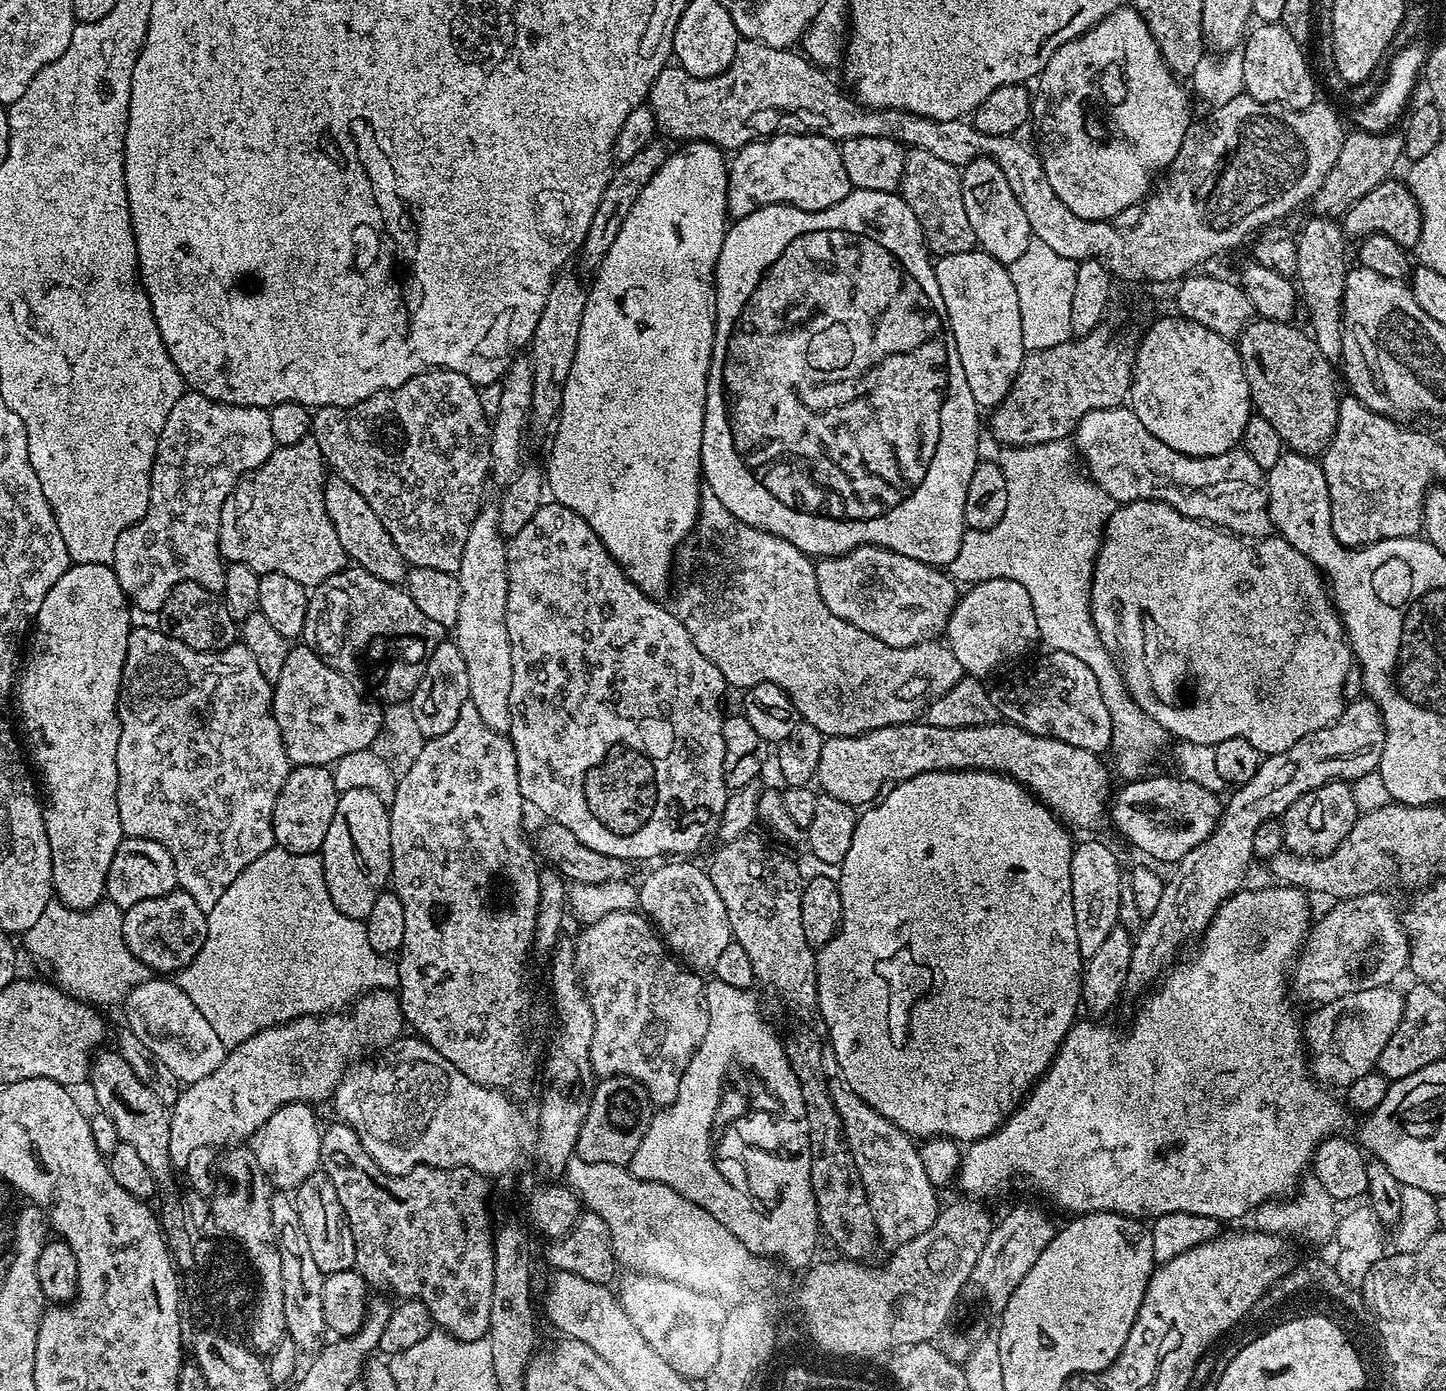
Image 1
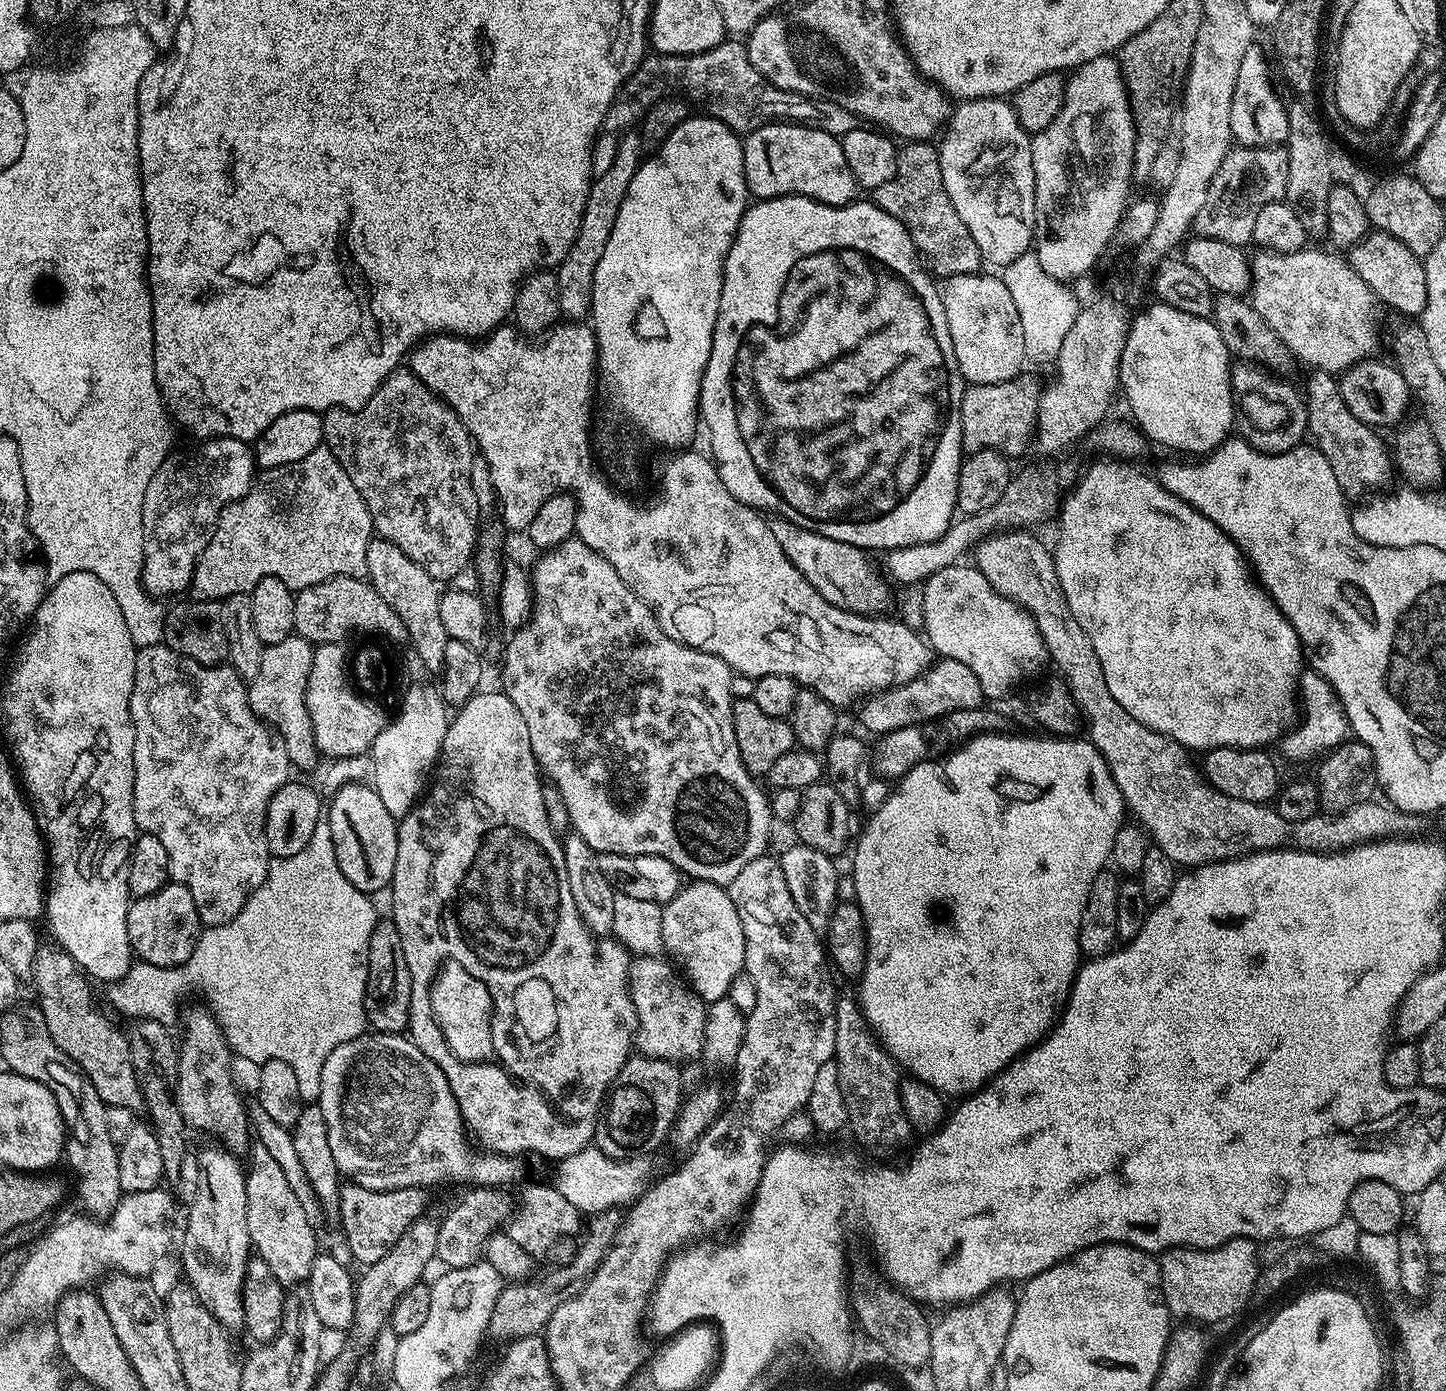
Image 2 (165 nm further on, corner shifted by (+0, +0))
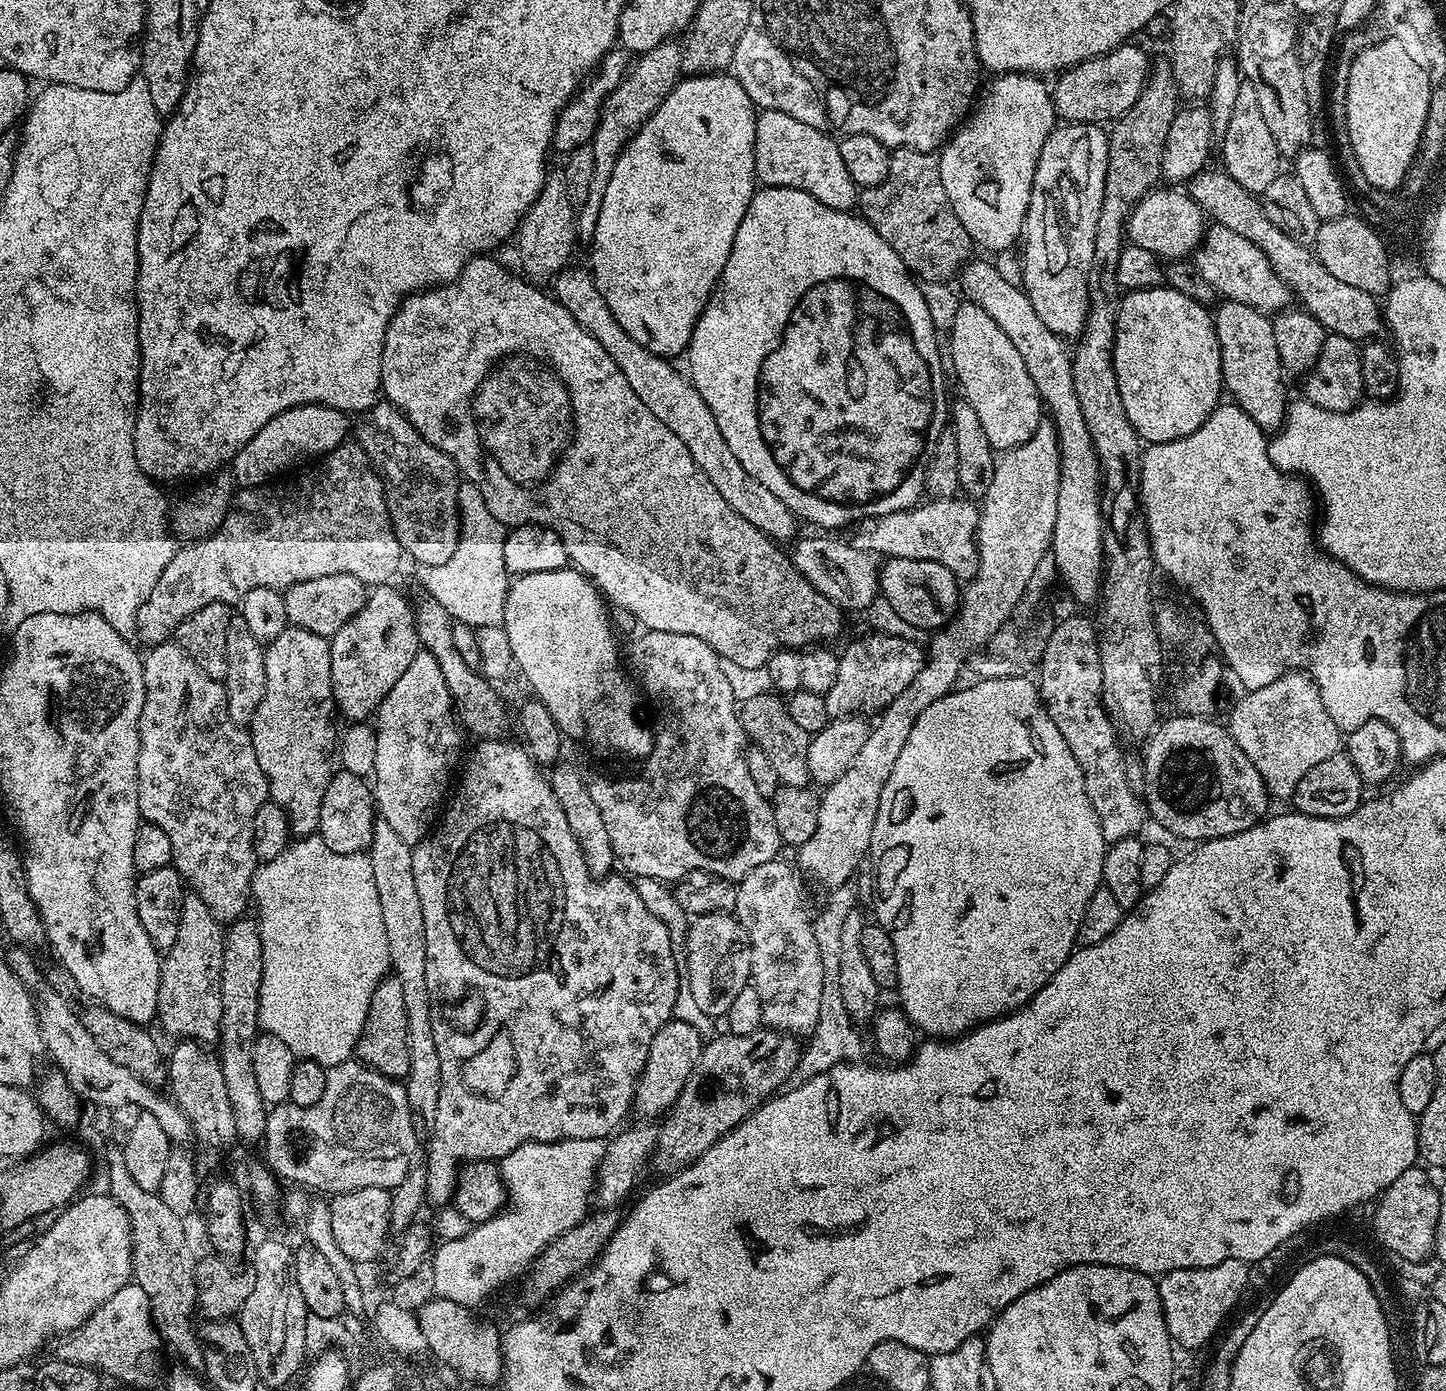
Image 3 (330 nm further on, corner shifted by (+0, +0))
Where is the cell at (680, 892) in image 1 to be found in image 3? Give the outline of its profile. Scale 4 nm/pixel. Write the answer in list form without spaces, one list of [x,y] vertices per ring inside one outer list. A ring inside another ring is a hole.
[[[727,912],[704,913],[689,923],[688,935],[682,945],[682,964],[686,969],[686,992],[692,995],[692,1004],[704,1016],[727,1017],[730,1002],[752,979],[752,947],[746,930],[735,915]]]

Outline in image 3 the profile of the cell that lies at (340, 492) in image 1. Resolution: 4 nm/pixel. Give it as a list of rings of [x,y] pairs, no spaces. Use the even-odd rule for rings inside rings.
[[[423,598],[415,601],[416,633],[420,639],[420,647],[425,652],[434,656],[434,662],[438,662],[442,670],[442,678],[445,679],[446,690],[452,699],[452,707],[456,719],[465,729],[468,728],[476,735],[476,738],[494,740],[504,738],[508,733],[508,708],[500,701],[500,696],[495,692],[493,685],[480,675],[477,669],[466,666],[458,650],[454,650],[454,634],[452,633],[453,619],[448,616],[446,610],[435,600]]]

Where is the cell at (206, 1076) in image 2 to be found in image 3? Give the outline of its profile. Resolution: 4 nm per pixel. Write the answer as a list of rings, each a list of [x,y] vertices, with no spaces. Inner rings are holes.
[[[194,894],[185,895],[182,914],[178,922],[178,938],[174,946],[163,953],[160,966],[160,985],[158,986],[158,1006],[156,1014],[161,1024],[175,1038],[195,1040],[205,1046],[212,1046],[220,1039],[222,1022],[222,958],[224,957],[224,938],[226,932],[221,921],[210,914],[210,906]]]

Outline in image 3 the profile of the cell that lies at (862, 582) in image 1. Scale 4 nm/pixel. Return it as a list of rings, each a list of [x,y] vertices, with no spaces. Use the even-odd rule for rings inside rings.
[[[568,266],[556,276],[554,285],[556,285],[554,298],[557,302],[566,306],[566,310],[570,310],[574,319],[600,343],[602,350],[606,350],[606,354],[610,354],[610,358],[614,358],[618,370],[622,370],[622,374],[626,374],[626,382],[630,382],[630,390],[634,390],[634,394],[638,394],[638,398],[642,398],[645,406],[654,413],[654,418],[662,418],[662,422],[666,422],[666,426],[670,426],[670,430],[674,430],[674,434],[678,434],[678,438],[682,438],[682,442],[685,444],[686,450],[690,450],[690,458],[694,458],[698,470],[702,470],[702,474],[706,474],[706,478],[710,478],[714,490],[718,490],[718,494],[722,494],[722,498],[726,498],[726,506],[730,506],[730,510],[734,510],[734,514],[746,518],[746,522],[750,522],[750,526],[754,526],[769,540],[773,542],[795,541],[798,536],[796,533],[798,517],[789,510],[786,502],[782,502],[774,496],[773,491],[766,490],[766,486],[762,486],[762,482],[758,482],[758,478],[754,478],[750,474],[746,474],[746,470],[742,470],[742,462],[738,462],[738,458],[734,458],[734,450],[730,450],[730,446],[726,446],[726,438],[722,438],[722,430],[718,430],[718,422],[714,422],[714,414],[710,414],[710,406],[706,406],[706,402],[702,402],[702,394],[698,394],[691,379],[672,365],[675,363],[669,362],[663,356],[656,355],[651,347],[634,342],[634,338],[630,338],[626,334],[626,330],[622,330],[622,326],[618,326],[614,314],[610,314],[610,306],[606,306],[606,298],[602,298],[602,294],[596,289],[596,281],[593,280],[591,271],[587,267]]]

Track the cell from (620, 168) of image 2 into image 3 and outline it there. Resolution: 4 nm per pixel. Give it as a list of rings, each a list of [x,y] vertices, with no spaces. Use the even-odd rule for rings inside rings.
[[[675,39],[664,41],[648,52],[641,52],[635,57],[628,73],[620,80],[620,85],[608,95],[600,111],[600,121],[596,132],[592,135],[590,145],[594,154],[594,182],[590,182],[590,198],[575,213],[576,235],[581,241],[591,241],[594,230],[598,226],[598,210],[602,210],[602,194],[606,194],[606,182],[610,182],[610,174],[614,174],[614,164],[622,154],[622,150],[634,138],[634,134],[662,106],[662,102],[674,90],[674,86],[682,79],[683,47]]]

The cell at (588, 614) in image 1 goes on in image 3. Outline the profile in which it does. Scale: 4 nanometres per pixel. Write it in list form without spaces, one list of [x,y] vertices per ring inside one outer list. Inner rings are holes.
[[[644,630],[641,633],[641,636],[629,646],[628,652],[626,648],[626,660],[627,663],[628,660],[632,663],[637,678],[644,683],[644,692],[648,695],[649,702],[656,707],[656,716],[660,719],[657,724],[654,724],[652,752],[643,757],[644,769],[641,770],[640,776],[628,776],[625,780],[611,780],[608,776],[600,776],[597,780],[589,779],[587,786],[590,790],[590,798],[594,798],[594,806],[598,806],[598,810],[602,810],[602,822],[606,822],[606,830],[610,834],[610,846],[616,855],[616,864],[624,867],[623,871],[629,877],[645,876],[665,882],[679,882],[689,872],[706,871],[712,875],[721,876],[722,879],[739,882],[746,874],[750,874],[750,870],[754,870],[754,866],[762,866],[762,862],[777,859],[781,855],[782,841],[778,834],[778,826],[774,826],[774,814],[770,801],[762,798],[762,794],[758,794],[758,790],[750,778],[746,737],[744,728],[740,725],[738,702],[730,690],[730,684],[726,682],[725,665],[722,663],[720,655],[710,646],[706,646],[706,642],[702,642],[702,638],[673,632]]]

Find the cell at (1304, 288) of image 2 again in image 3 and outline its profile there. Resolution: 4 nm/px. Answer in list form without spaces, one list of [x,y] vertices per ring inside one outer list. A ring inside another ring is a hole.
[[[1213,223],[1194,253],[1194,263],[1198,274],[1214,286],[1221,297],[1234,302],[1246,302],[1246,306],[1254,306],[1254,310],[1275,314],[1284,311],[1293,303],[1292,292],[1278,278],[1278,274],[1270,266],[1266,254],[1250,238],[1242,238],[1242,234],[1234,234],[1226,226]]]

